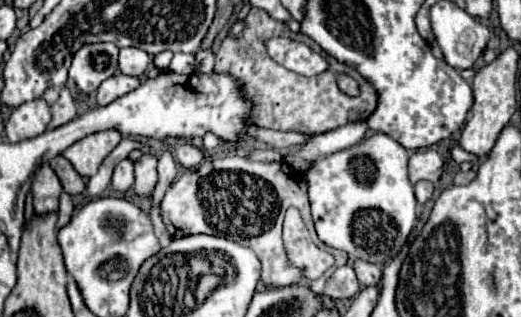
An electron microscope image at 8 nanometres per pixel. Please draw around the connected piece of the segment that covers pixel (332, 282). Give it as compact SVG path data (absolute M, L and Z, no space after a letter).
M345 264L345 266L337 268L331 274L331 278L327 280L327 286L325 286L325 294L335 298L335 300L353 298L357 292L359 292L359 280L357 280L351 264Z

